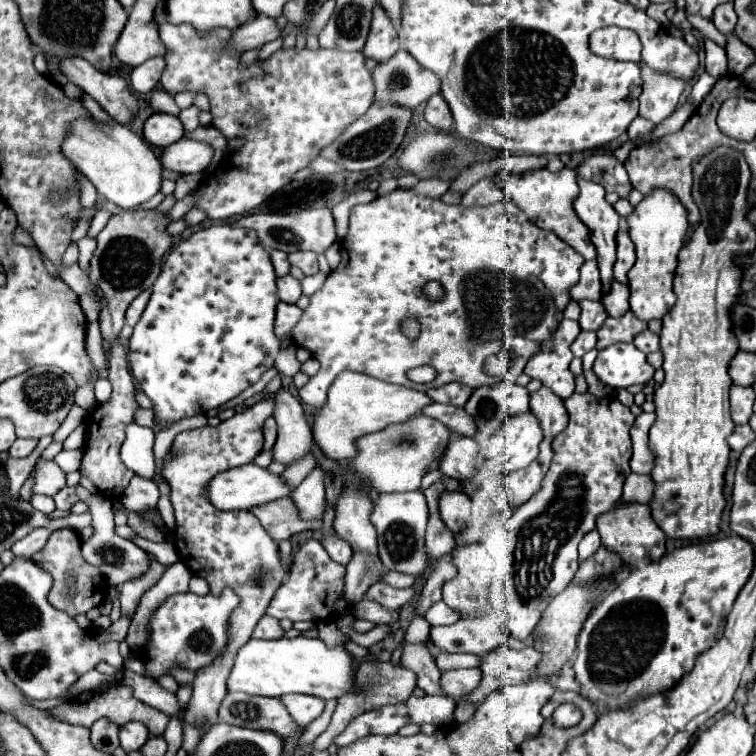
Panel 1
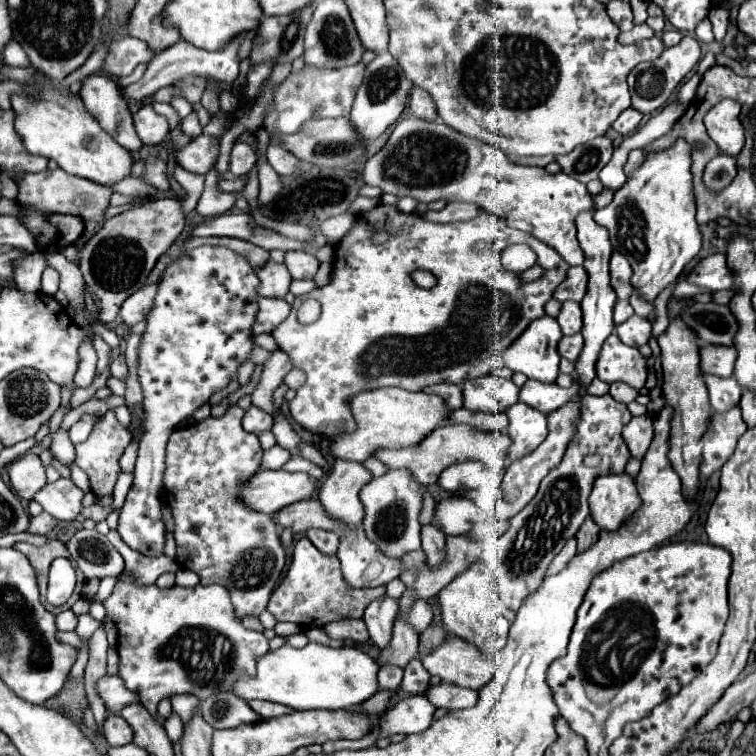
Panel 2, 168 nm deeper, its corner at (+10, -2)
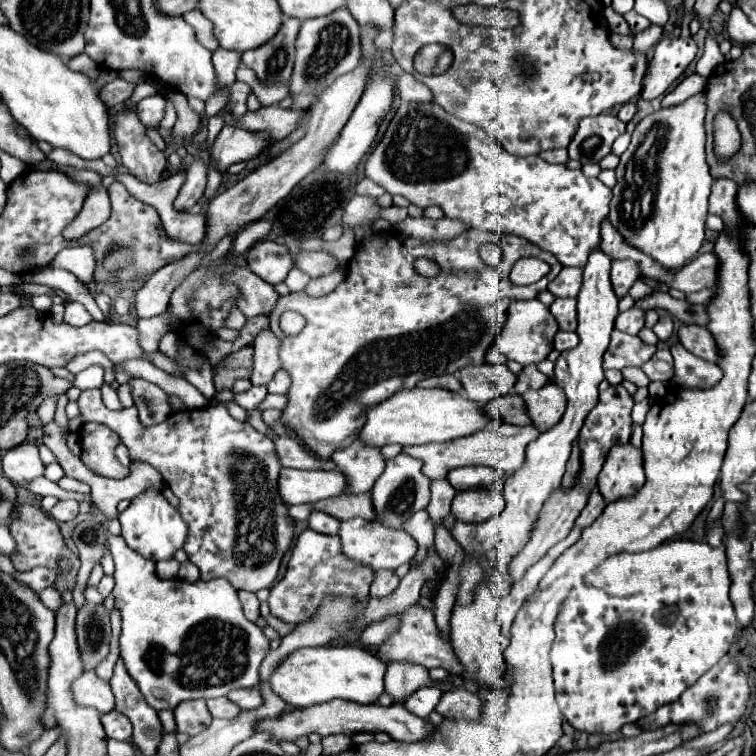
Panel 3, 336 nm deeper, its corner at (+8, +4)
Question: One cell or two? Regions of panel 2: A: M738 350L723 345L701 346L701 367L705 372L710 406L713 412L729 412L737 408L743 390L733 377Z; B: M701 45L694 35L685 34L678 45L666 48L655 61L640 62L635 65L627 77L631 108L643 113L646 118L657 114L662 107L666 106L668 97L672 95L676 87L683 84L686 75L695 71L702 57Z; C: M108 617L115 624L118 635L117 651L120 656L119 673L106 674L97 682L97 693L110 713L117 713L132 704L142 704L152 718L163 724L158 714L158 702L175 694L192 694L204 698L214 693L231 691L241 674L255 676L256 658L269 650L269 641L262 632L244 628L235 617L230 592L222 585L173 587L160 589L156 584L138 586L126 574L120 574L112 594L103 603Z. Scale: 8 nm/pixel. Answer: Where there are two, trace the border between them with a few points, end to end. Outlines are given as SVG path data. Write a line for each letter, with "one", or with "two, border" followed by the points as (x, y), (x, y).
A: two, border (705, 374), (714, 374), (719, 377), (732, 376)
B: one
C: two, border (116, 674), (123, 680), (127, 688), (137, 693), (140, 703)

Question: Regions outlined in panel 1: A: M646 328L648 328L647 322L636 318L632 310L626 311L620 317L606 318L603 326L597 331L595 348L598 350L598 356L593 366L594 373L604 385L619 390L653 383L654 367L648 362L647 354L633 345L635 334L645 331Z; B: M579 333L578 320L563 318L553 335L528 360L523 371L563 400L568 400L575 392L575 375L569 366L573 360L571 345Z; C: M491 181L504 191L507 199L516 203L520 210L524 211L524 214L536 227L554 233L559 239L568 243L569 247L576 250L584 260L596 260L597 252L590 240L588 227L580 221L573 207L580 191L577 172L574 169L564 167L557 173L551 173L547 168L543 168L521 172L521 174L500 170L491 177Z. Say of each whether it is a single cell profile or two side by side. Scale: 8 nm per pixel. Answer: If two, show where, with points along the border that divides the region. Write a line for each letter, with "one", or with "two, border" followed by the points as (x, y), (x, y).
A: two, border (632, 343), (614, 342), (598, 352)
B: one
C: one

